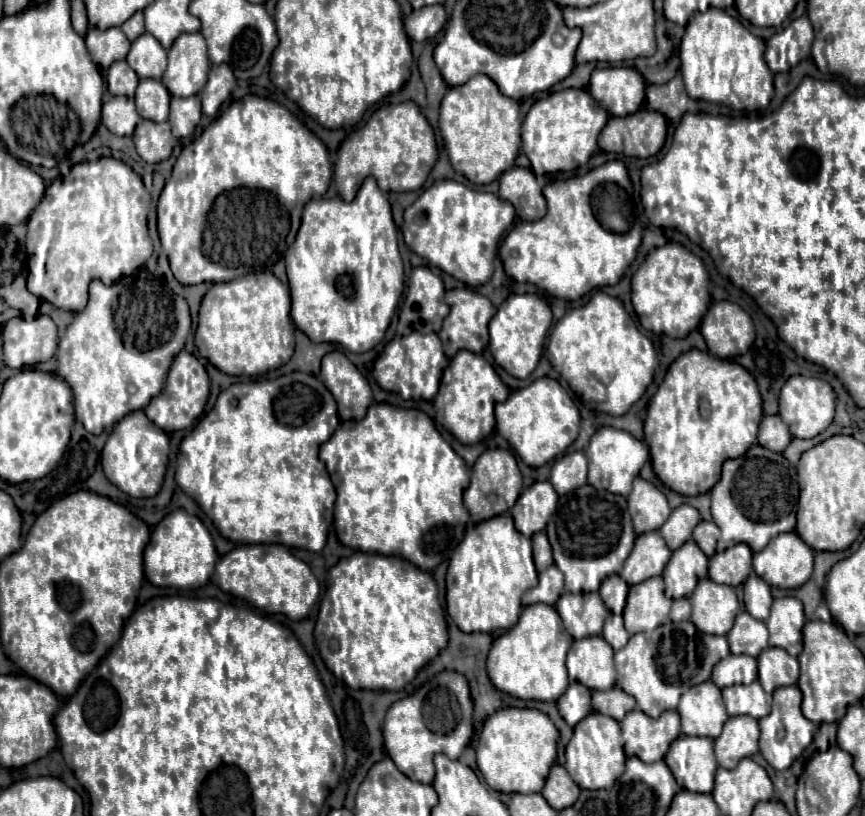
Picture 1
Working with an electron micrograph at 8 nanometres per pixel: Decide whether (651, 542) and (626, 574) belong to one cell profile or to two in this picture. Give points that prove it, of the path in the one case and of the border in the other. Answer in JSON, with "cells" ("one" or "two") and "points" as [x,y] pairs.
{"cells":"one","points":[[627,572]]}

